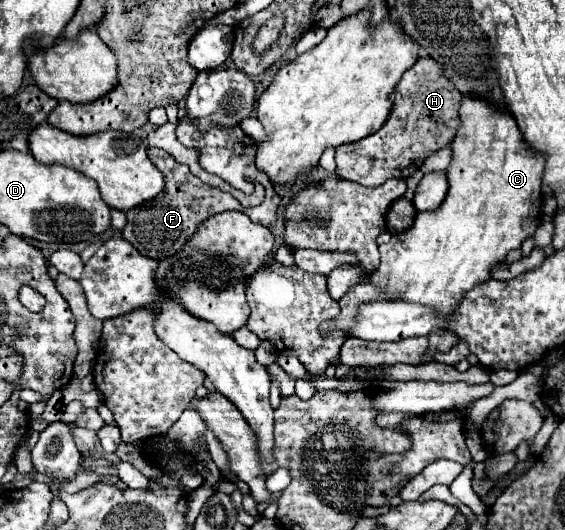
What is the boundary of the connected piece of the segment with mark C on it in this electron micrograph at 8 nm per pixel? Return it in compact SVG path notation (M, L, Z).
M462 98L458 108L460 126L456 130L456 138L452 142L452 162L446 170L448 176L448 194L444 202L432 212L418 212L412 228L394 234L388 244L380 244L380 268L372 274L368 284L358 284L340 300L340 314L332 320L324 320L320 328L324 328L324 336L332 330L342 330L346 338L352 336L352 326L356 322L358 310L368 302L416 302L422 306L434 308L436 318L446 318L460 306L466 292L476 284L490 280L492 268L508 256L510 250L522 246L526 238L534 234L542 216L542 200L540 200L540 180L544 170L544 158L532 154L524 144L520 130L512 116L502 108L490 108L482 100Z

